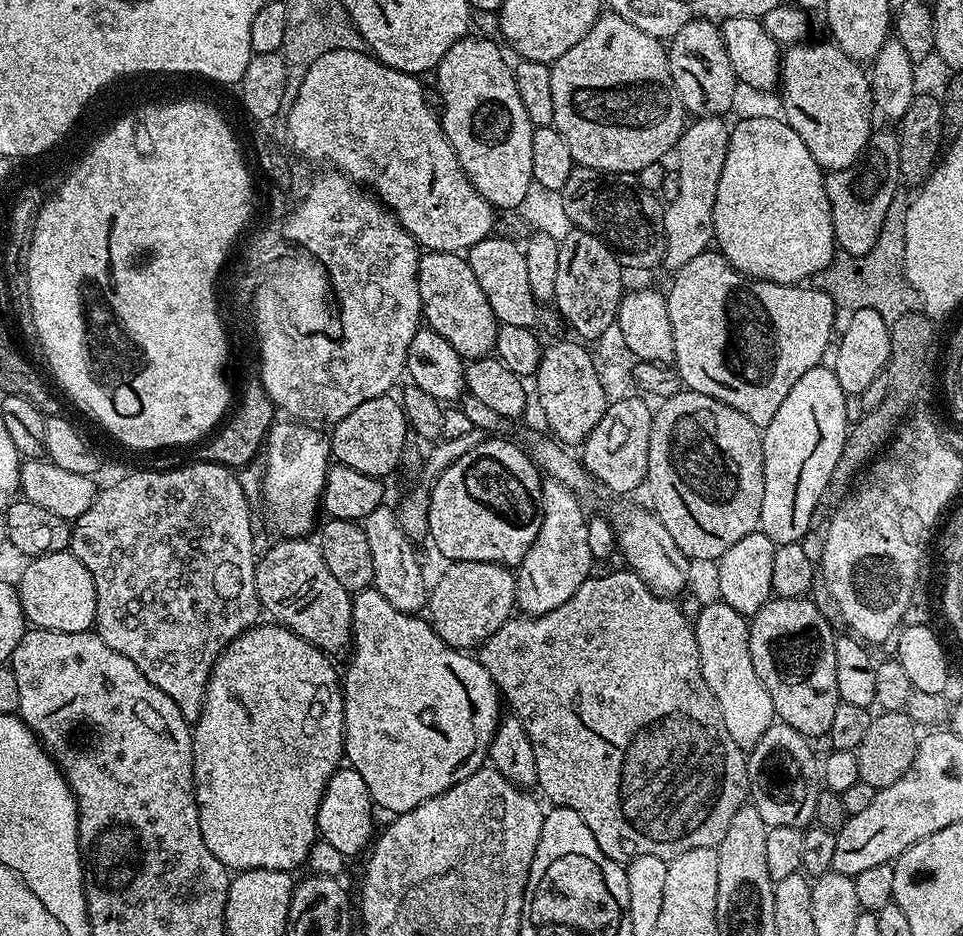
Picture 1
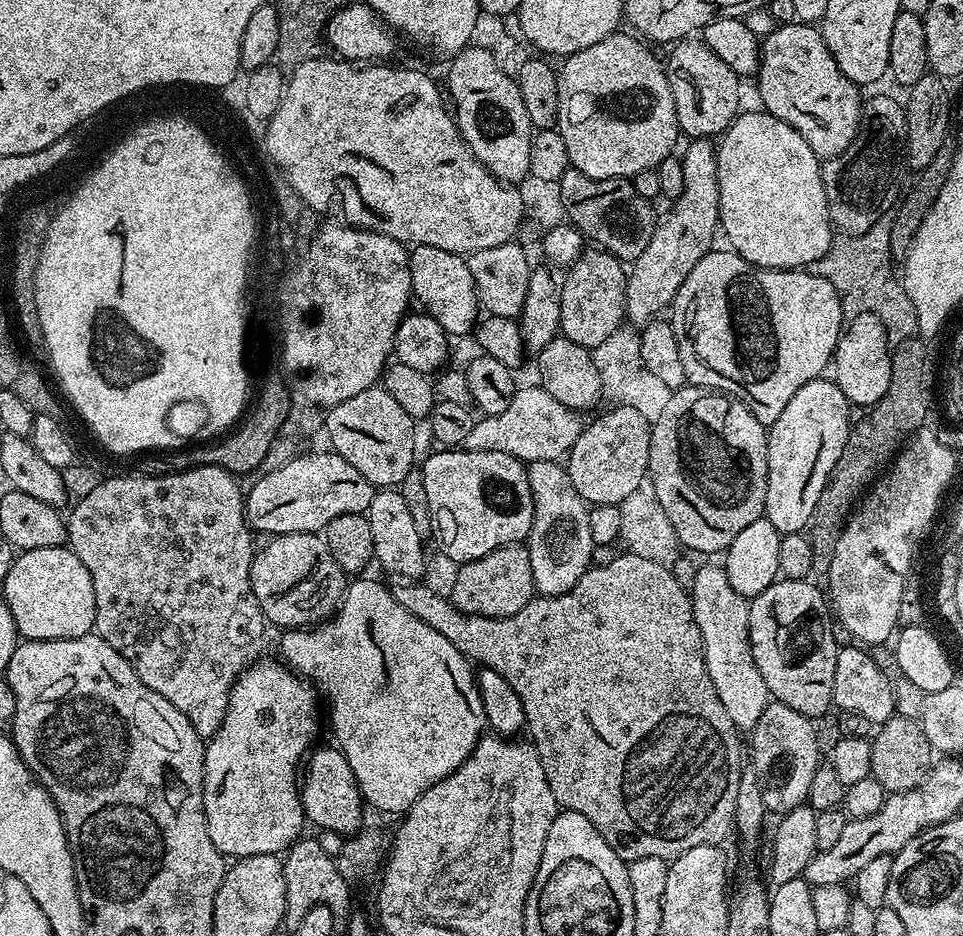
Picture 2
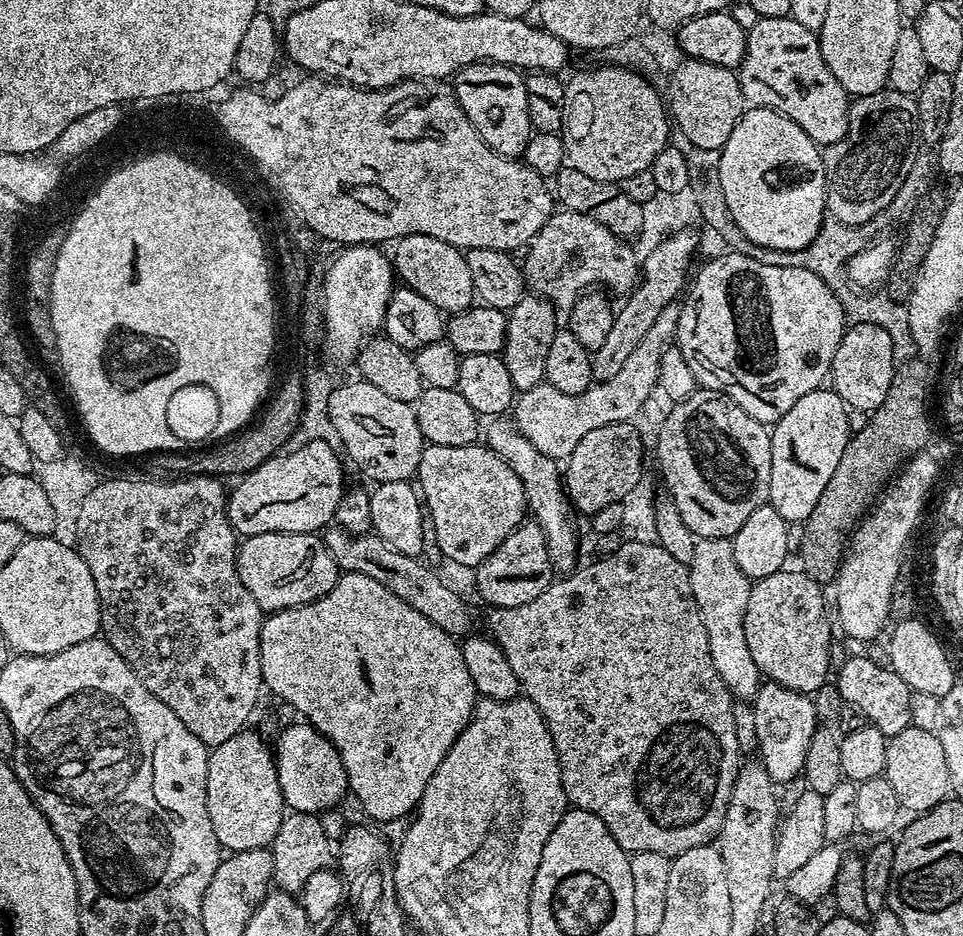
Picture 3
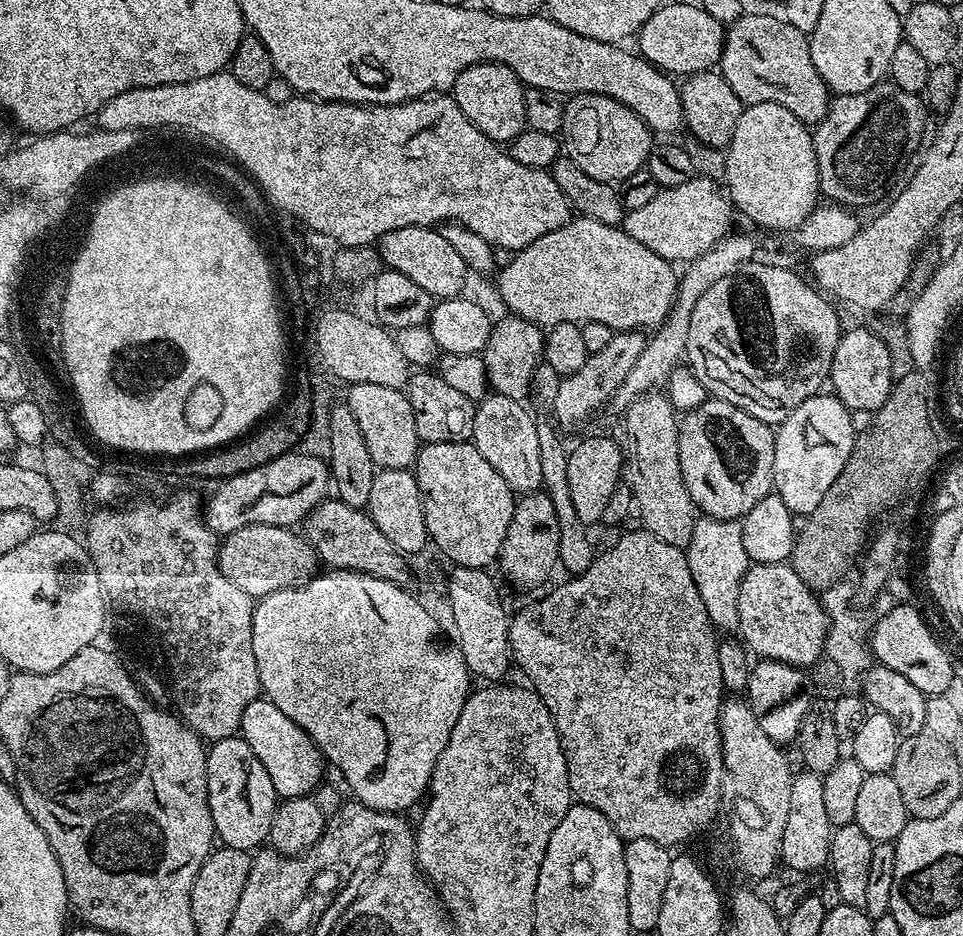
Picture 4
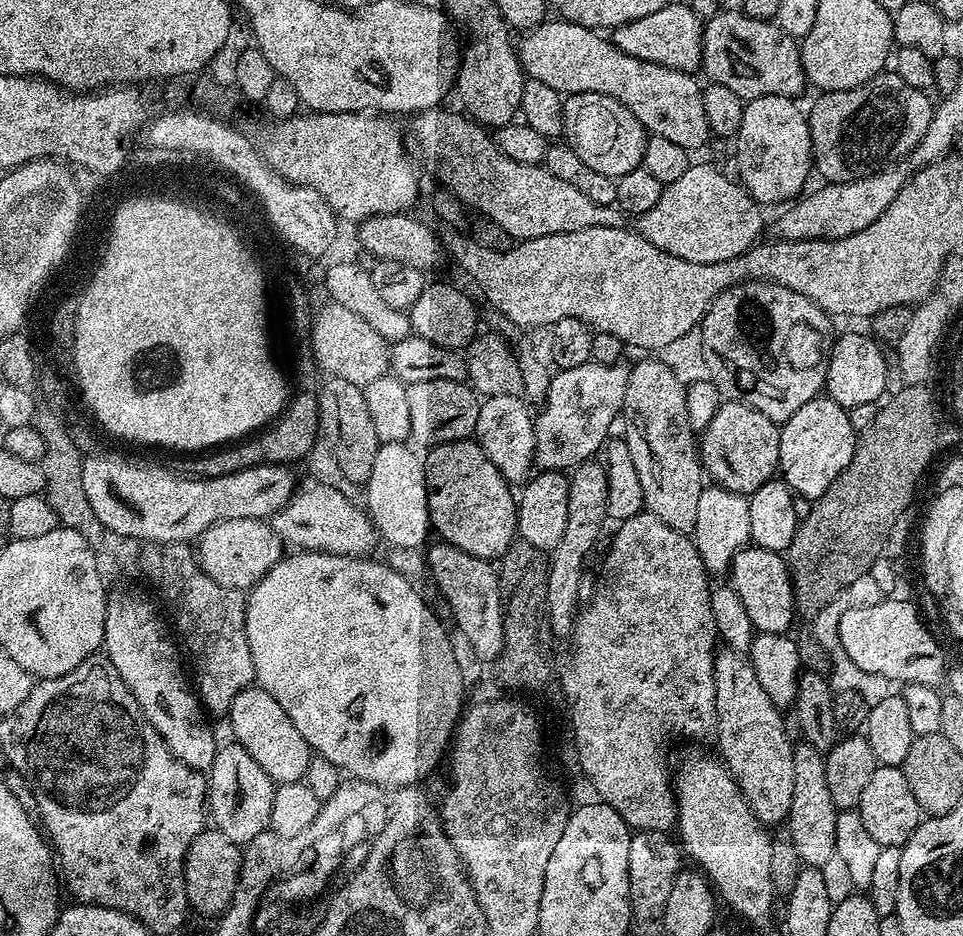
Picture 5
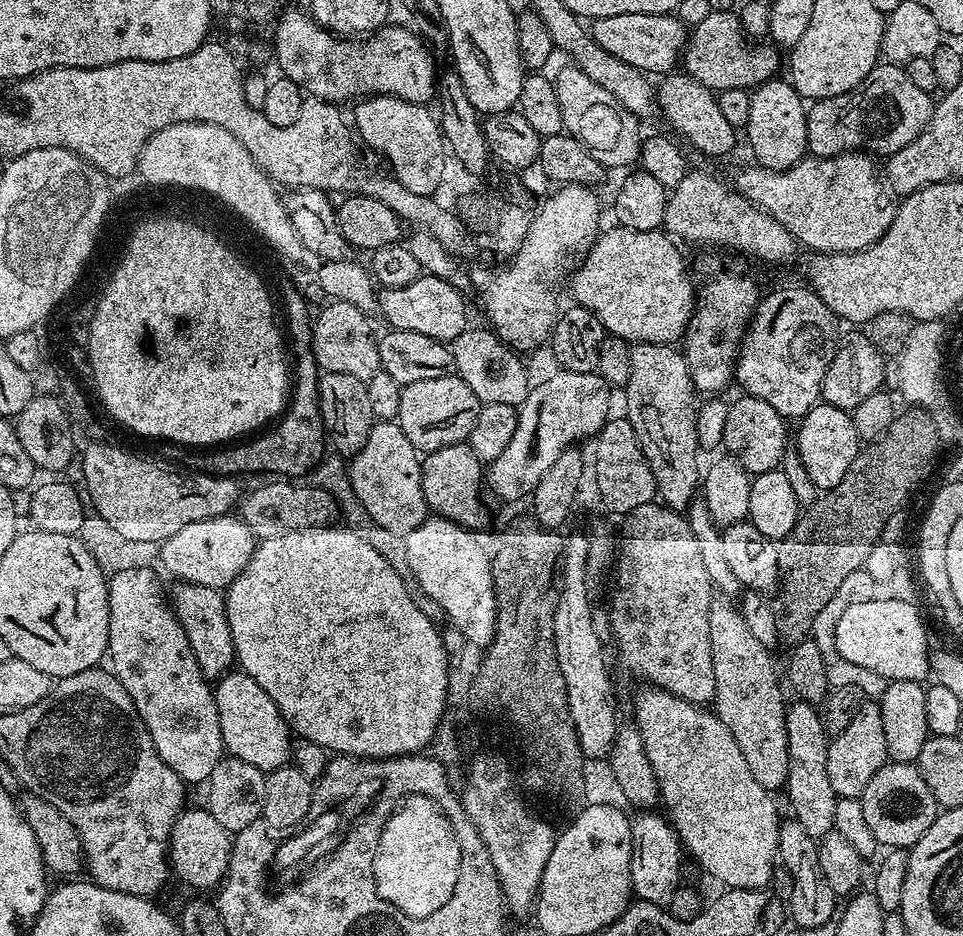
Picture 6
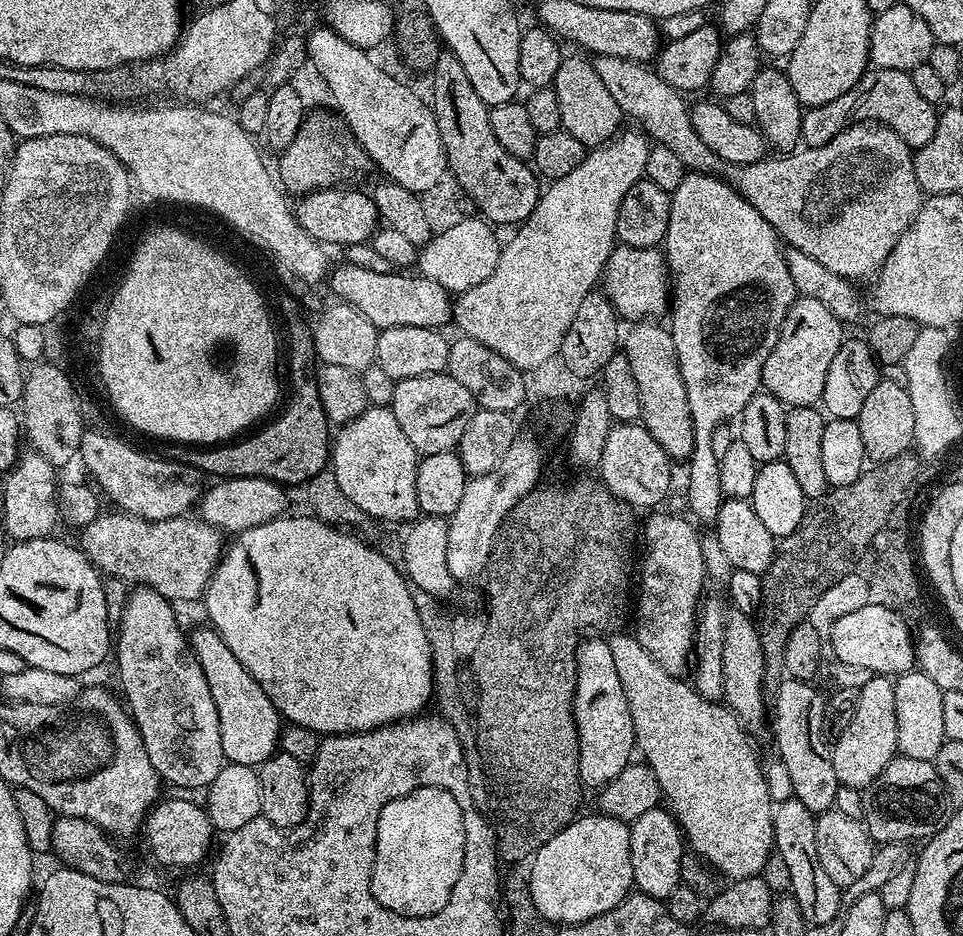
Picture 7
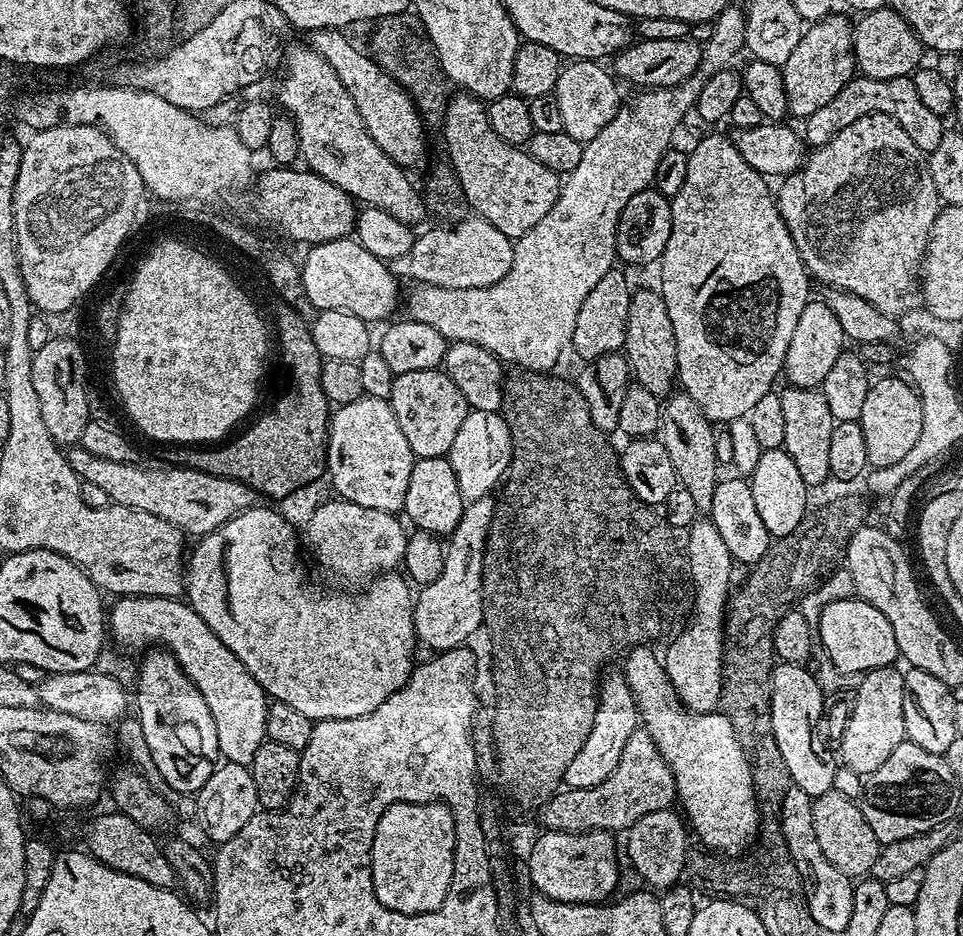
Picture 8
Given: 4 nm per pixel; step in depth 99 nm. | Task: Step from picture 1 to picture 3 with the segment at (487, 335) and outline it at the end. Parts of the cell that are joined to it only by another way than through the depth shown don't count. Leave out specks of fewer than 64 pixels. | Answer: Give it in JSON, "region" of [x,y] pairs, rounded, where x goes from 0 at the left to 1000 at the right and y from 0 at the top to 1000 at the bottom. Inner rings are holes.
{"region":[[[426,250],[410,257],[406,266],[405,277],[410,294],[415,295],[423,307],[428,308],[438,318],[451,323],[455,331],[462,335],[481,333],[492,325],[492,313],[488,301],[488,284],[484,284],[484,276],[479,266],[467,263],[463,259],[455,259],[455,254],[447,254],[447,250]]]}

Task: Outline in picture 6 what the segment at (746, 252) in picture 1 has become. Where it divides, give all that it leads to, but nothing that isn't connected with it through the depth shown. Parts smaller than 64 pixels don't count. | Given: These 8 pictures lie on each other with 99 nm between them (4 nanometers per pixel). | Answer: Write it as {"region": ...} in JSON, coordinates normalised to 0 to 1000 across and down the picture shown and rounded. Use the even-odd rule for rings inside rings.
{"region":[[[803,83],[790,90],[780,99],[779,126],[775,144],[781,157],[781,167],[791,179],[819,179],[834,171],[839,162],[837,130],[839,121],[834,103],[827,99],[827,93],[817,84]]]}

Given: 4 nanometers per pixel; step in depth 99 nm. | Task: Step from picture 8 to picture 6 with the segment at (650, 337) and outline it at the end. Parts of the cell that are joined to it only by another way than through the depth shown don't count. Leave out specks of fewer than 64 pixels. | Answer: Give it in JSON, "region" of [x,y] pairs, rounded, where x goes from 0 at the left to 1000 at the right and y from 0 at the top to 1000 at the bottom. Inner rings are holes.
{"region":[[[656,368],[655,374],[654,404],[646,416],[648,432],[652,435],[650,448],[658,455],[667,485],[671,485],[671,494],[675,494],[675,502],[679,503],[686,537],[708,547],[722,533],[729,511],[728,478],[723,463],[725,420],[705,371]]]}

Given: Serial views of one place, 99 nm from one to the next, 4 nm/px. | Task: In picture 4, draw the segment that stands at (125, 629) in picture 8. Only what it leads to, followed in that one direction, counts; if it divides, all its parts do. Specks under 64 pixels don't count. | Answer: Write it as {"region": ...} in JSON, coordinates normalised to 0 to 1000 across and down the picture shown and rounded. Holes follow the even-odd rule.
{"region":[[[268,746],[260,750],[260,754],[255,754],[248,785],[258,794],[260,801],[264,801],[264,810],[268,810],[272,818],[276,818],[276,827],[280,827],[280,835],[285,835],[285,844],[291,855],[304,855],[310,850],[323,851],[337,832],[339,813],[332,799],[277,746]]]}

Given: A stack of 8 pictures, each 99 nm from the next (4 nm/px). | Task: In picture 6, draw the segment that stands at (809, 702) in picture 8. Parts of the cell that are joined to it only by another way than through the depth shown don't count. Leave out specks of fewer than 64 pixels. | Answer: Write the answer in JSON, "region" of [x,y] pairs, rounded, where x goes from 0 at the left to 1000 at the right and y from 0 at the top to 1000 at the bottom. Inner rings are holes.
{"region":[[[828,747],[827,752],[819,751],[815,763],[816,787],[819,793],[819,827],[816,839],[818,859],[822,862],[821,871],[837,886],[846,897],[865,888],[866,861],[870,854],[862,831],[858,828],[858,806],[860,804],[861,785],[856,781],[856,767],[848,753],[838,752]]]}

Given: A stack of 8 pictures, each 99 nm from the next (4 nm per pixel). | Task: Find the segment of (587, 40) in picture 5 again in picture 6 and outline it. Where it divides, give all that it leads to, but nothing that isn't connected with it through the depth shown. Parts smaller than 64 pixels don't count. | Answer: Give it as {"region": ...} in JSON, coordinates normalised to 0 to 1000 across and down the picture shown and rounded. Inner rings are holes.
{"region":[[[694,79],[683,90],[683,120],[699,137],[697,140],[711,155],[720,154],[731,167],[752,167],[764,154],[765,138],[754,130],[750,118],[746,118],[745,99],[738,94],[729,92],[720,81],[713,79]]]}

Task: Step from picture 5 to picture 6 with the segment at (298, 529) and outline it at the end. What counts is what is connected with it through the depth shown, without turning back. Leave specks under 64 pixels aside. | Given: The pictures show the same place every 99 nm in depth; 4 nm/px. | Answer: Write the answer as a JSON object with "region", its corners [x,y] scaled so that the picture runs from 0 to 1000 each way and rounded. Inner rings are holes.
{"region":[[[287,511],[282,517],[274,517],[263,526],[254,525],[247,535],[247,550],[260,562],[267,575],[277,575],[289,571],[301,571],[310,564],[335,564],[350,554],[351,544],[347,532],[339,524],[327,519],[310,521],[310,516]]]}

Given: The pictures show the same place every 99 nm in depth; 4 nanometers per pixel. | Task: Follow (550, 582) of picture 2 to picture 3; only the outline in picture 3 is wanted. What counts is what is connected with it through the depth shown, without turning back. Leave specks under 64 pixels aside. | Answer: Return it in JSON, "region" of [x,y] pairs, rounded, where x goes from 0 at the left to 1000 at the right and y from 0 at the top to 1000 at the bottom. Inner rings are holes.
{"region":[[[515,447],[510,450],[511,453],[506,454],[505,473],[507,478],[512,479],[517,486],[530,498],[530,502],[534,502],[534,506],[538,506],[538,511],[542,515],[542,524],[544,525],[544,536],[547,546],[550,548],[551,554],[556,556],[558,562],[563,566],[563,571],[567,575],[567,588],[571,592],[571,600],[574,608],[578,612],[589,613],[599,606],[598,599],[598,560],[594,557],[596,552],[595,544],[592,542],[590,527],[586,520],[584,512],[584,500],[578,493],[572,491],[567,485],[563,485],[563,481],[558,481],[546,467],[536,457],[536,450],[532,447]]]}

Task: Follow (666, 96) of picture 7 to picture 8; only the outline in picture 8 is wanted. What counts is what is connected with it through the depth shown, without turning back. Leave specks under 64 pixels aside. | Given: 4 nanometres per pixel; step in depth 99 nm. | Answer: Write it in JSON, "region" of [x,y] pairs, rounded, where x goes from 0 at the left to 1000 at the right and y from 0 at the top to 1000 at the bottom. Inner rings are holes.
{"region":[[[904,120],[891,126],[891,130],[886,130],[884,135],[879,135],[879,139],[870,139],[870,143],[862,147],[862,152],[858,152],[853,158],[840,161],[832,179],[813,189],[809,197],[810,228],[820,246],[820,254],[825,254],[825,263],[829,263],[829,271],[836,286],[839,287],[840,296],[847,298],[848,295],[860,308],[872,308],[875,312],[889,314],[891,318],[899,318],[903,327],[912,327],[912,331],[916,331],[916,335],[921,338],[935,340],[938,339],[938,333],[956,328],[960,276],[964,268],[964,255],[968,249],[968,241],[977,224],[978,215],[974,207],[974,199],[970,199],[970,190],[966,190],[964,167],[957,160],[953,160],[953,156],[949,156],[949,147],[945,147],[945,143],[941,143],[939,136],[924,122]]]}

